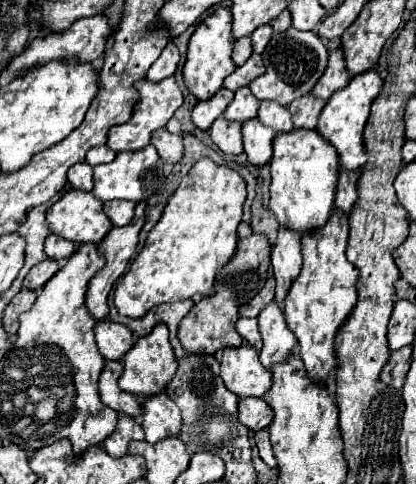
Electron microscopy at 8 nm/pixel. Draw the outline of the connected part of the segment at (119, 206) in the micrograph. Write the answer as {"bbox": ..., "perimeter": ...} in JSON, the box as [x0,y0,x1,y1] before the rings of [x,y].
{"bbox":[105,200,135,226],"perimeter":[[[129,200],[105,202],[105,212],[109,214],[115,226],[127,226],[133,220],[133,210],[135,210],[135,202],[129,202]]]}

